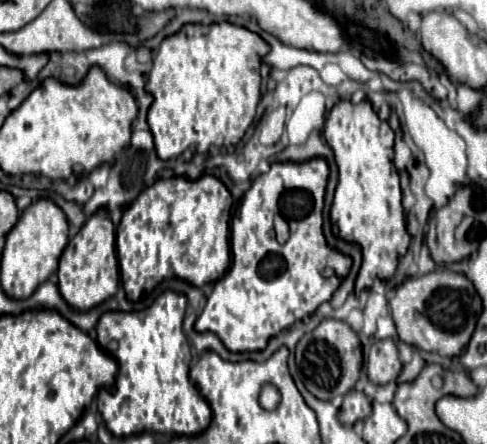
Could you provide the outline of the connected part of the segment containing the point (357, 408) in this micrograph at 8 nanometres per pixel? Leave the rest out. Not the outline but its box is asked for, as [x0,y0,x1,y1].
[339,391,371,425]

